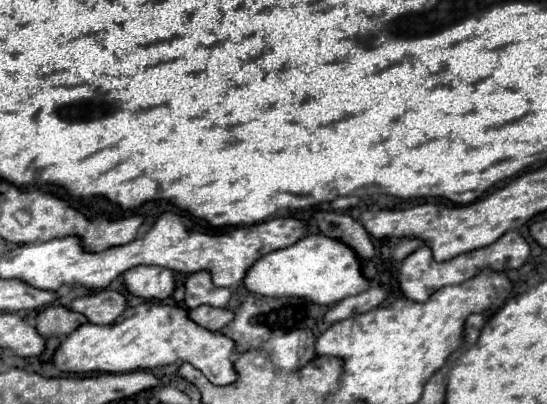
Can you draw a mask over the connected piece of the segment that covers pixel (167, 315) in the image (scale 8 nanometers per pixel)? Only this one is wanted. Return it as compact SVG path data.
M142 302L140 306L128 308L114 324L82 324L76 332L68 334L54 354L54 366L66 374L114 374L152 370L174 362L190 362L212 384L228 386L236 380L234 364L230 360L232 352L234 342L228 336L194 324L184 308L166 306L160 302Z

